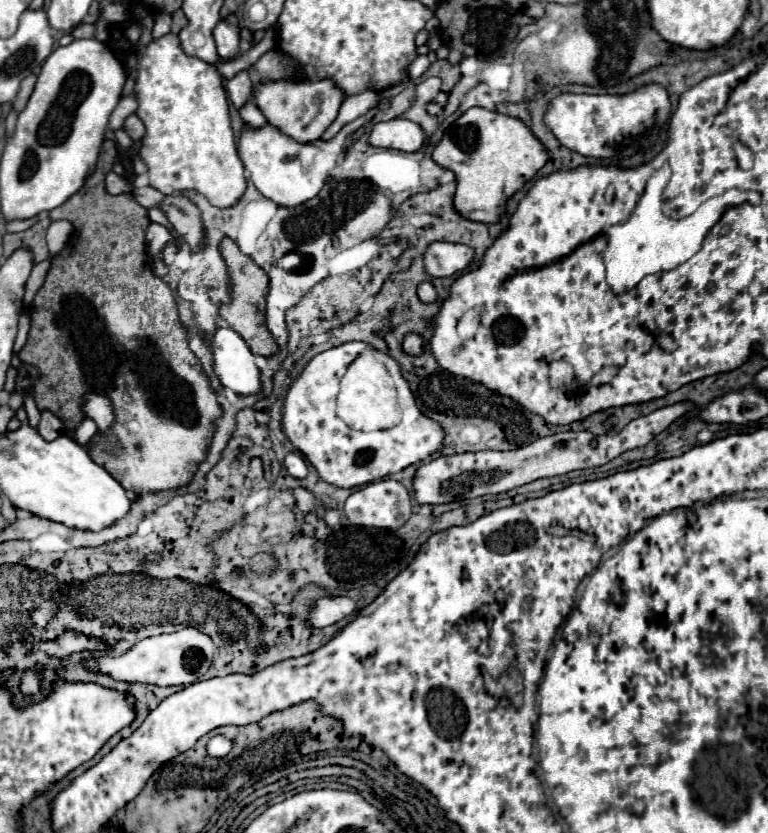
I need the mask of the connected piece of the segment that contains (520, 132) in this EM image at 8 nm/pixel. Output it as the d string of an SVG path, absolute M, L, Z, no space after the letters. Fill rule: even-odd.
M469 108L445 130L441 142L433 148L431 158L441 168L447 168L455 174L457 190L453 196L453 204L459 216L463 216L465 220L489 224L499 220L499 216L503 214L505 200L513 192L517 192L525 180L531 180L537 174L537 170L547 162L549 156L545 152L545 146L533 136L533 132L521 120L507 114L493 112L493 110L485 110L485 108Z

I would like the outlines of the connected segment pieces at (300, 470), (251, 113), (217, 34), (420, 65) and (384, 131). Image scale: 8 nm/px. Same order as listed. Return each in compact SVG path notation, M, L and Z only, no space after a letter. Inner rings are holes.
M287 454L285 456L285 468L293 478L305 478L307 476L307 464L299 454Z
M247 100L247 102L239 108L239 112L241 112L243 122L247 122L247 124L253 126L253 128L259 128L259 126L267 124L267 118L261 114L261 110L257 108L257 104L251 102L251 100Z
M229 14L227 18L219 20L213 28L213 38L217 44L217 52L221 58L235 58L239 52L239 28L235 14Z
M417 56L415 60L413 60L413 64L409 66L409 74L411 74L411 78L419 78L427 68L429 68L429 58L427 56Z
M393 118L377 122L369 134L369 144L375 148L395 148L403 152L417 152L423 146L425 132L419 124L407 118Z

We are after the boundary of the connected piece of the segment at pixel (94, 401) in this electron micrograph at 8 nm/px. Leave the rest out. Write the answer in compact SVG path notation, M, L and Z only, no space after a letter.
M87 394L85 396L85 404L83 404L83 412L95 420L99 432L103 432L105 428L109 428L109 424L113 422L113 410L111 410L111 402L105 396L99 394Z

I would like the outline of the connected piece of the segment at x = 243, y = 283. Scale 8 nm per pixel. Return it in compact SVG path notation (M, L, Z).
M223 238L219 244L219 252L227 264L227 272L229 272L229 282L231 282L231 298L229 302L221 304L219 308L219 316L223 318L223 324L227 324L229 328L233 328L237 334L243 336L243 340L247 342L247 346L251 348L251 352L261 354L261 356L271 356L277 352L277 344L271 338L267 326L265 326L265 296L269 290L269 276L249 258L245 256L237 244L231 238Z

